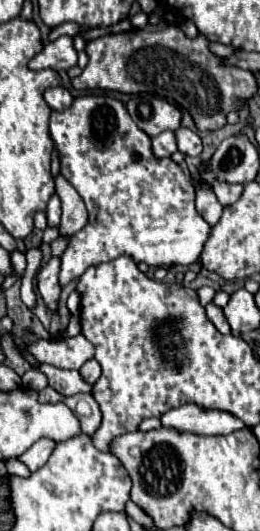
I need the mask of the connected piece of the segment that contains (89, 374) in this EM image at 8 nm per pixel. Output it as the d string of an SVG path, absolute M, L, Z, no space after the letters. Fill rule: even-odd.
M90 359L90 361L86 361L86 363L82 365L80 375L82 375L90 385L92 385L92 383L96 383L96 379L100 377L100 371L102 371L100 363L98 363L96 359Z

